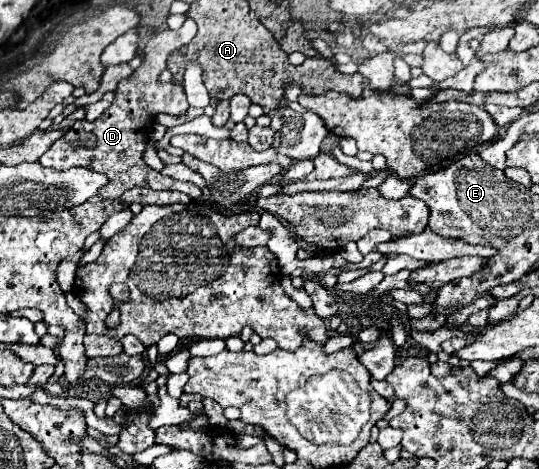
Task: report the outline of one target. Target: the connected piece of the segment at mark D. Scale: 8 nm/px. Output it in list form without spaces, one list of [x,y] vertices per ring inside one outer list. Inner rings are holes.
[[[187,18],[181,30],[163,30],[155,38],[151,38],[143,50],[143,64],[129,78],[119,82],[111,106],[95,122],[87,122],[87,120],[75,122],[73,128],[39,158],[39,162],[55,170],[85,166],[89,170],[107,174],[111,182],[109,186],[105,186],[105,190],[101,190],[99,194],[101,198],[119,198],[125,190],[131,190],[135,186],[147,186],[153,190],[177,190],[187,194],[193,200],[201,200],[203,196],[201,188],[195,186],[193,182],[179,182],[161,176],[157,170],[149,168],[143,162],[143,150],[151,138],[155,116],[161,112],[179,116],[185,114],[189,108],[183,86],[159,82],[159,74],[165,70],[167,56],[173,50],[189,44],[195,38],[195,34],[197,34],[197,24],[191,18]]]

